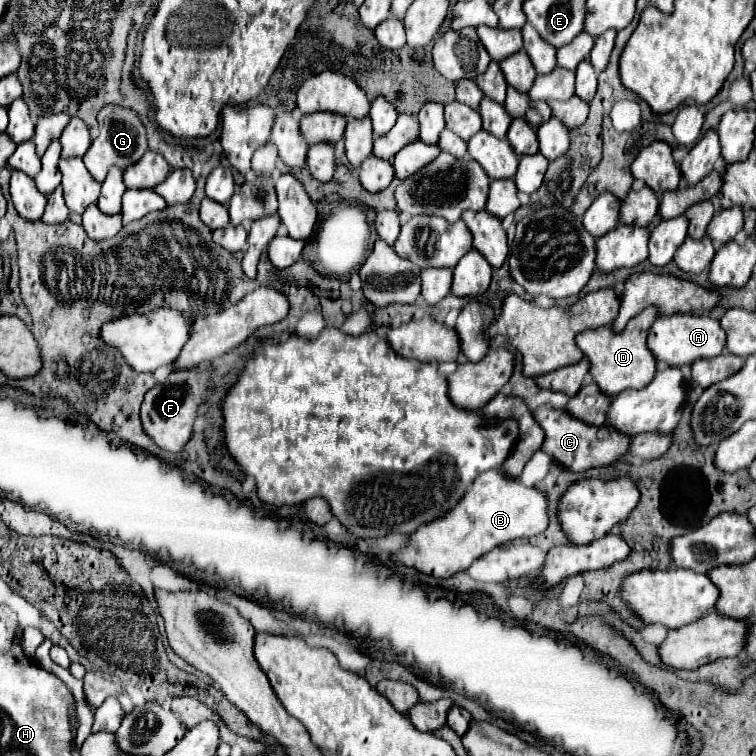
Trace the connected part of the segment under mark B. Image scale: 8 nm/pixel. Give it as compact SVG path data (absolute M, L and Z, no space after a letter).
M501 470L483 472L453 510L413 532L409 536L409 546L393 554L393 560L435 578L453 576L455 572L467 570L481 554L487 554L505 542L543 534L549 524L547 508L549 500L543 490L525 486Z

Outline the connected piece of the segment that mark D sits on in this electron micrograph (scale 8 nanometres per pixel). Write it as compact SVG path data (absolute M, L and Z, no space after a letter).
M647 308L639 316L635 316L623 332L615 332L611 326L601 326L597 330L585 330L575 340L581 352L591 360L591 374L595 384L609 396L623 392L625 388L643 388L649 380L655 378L657 358L649 354L649 346L645 342L645 334L649 334L649 326L659 318L657 308Z

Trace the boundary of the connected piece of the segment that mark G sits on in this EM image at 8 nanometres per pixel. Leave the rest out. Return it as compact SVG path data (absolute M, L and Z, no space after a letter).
M117 104L103 106L97 120L99 120L99 136L91 142L91 148L83 156L83 162L91 172L91 176L103 182L111 166L119 166L121 170L125 170L129 164L137 162L147 152L147 130L145 124L139 120L137 112Z

